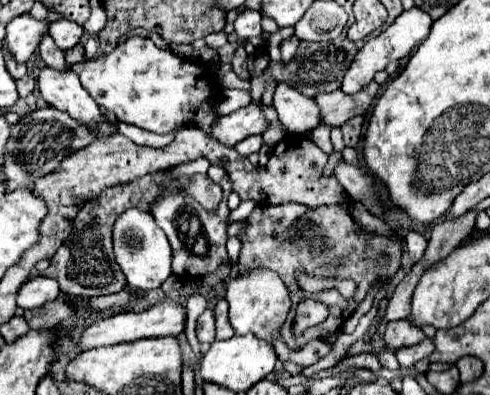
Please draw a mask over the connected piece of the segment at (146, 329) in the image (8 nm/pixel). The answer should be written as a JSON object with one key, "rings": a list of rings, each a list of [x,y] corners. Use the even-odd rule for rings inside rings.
{"rings":[[[166,299],[166,301],[150,307],[148,311],[142,311],[142,313],[128,311],[128,313],[118,313],[118,315],[104,317],[104,319],[90,323],[78,339],[78,349],[86,351],[86,349],[102,347],[102,345],[118,345],[118,343],[128,343],[128,341],[138,341],[138,339],[178,335],[184,329],[184,321],[186,321],[184,307],[172,299]]]}

